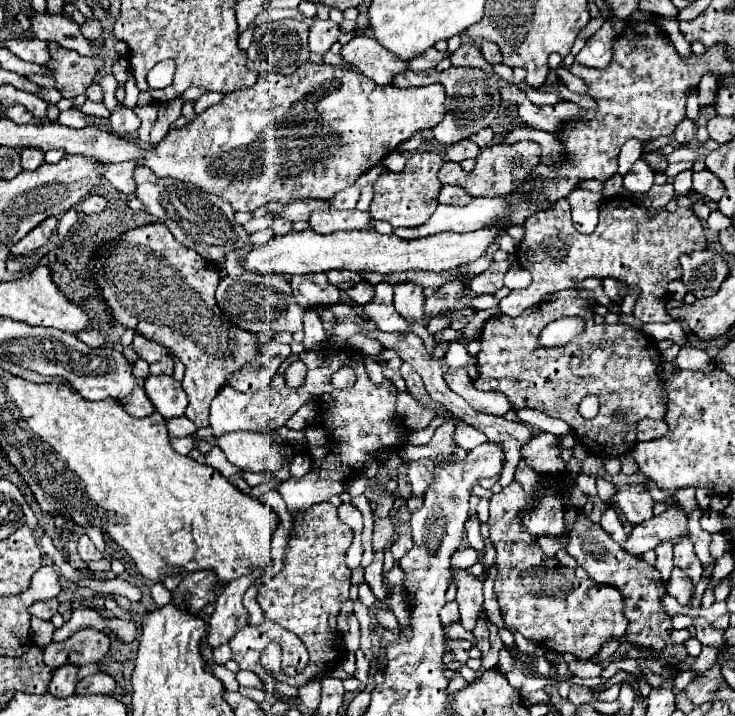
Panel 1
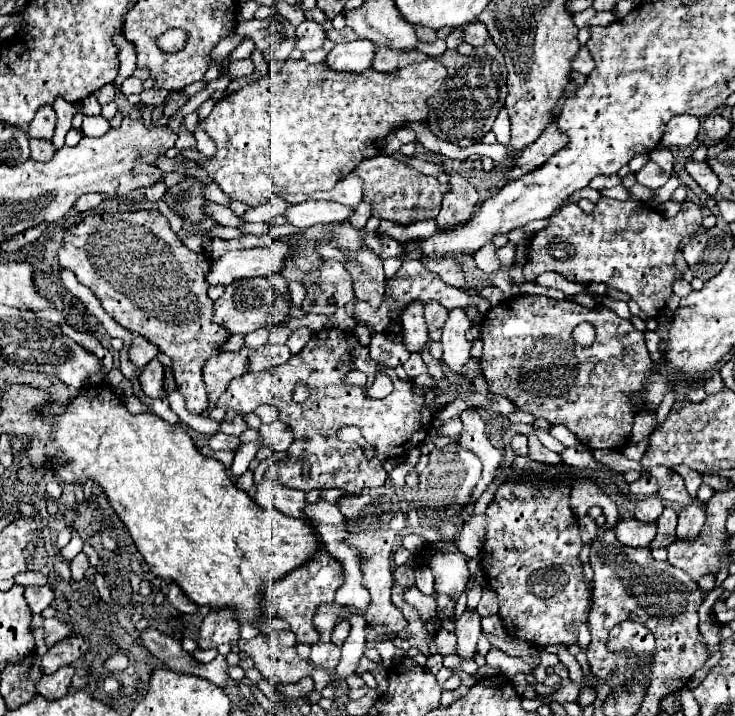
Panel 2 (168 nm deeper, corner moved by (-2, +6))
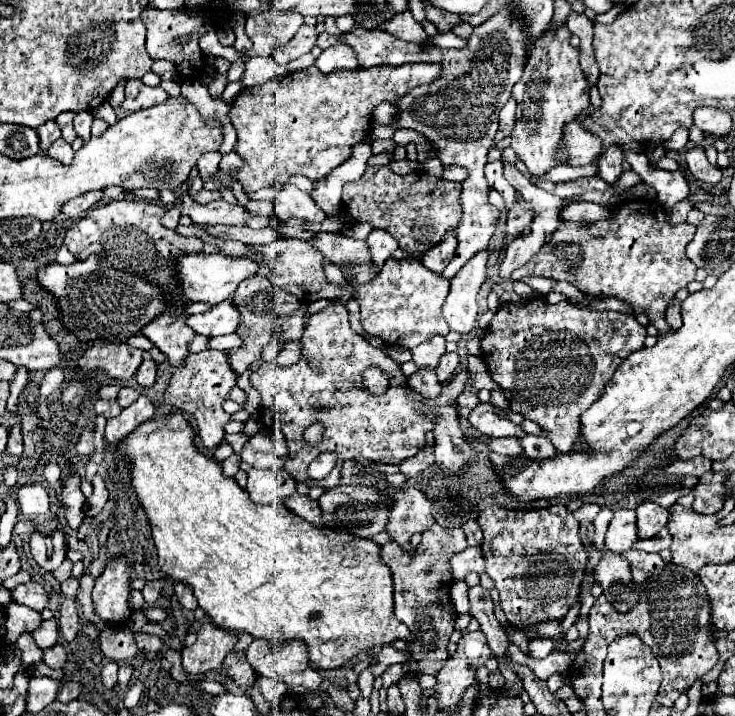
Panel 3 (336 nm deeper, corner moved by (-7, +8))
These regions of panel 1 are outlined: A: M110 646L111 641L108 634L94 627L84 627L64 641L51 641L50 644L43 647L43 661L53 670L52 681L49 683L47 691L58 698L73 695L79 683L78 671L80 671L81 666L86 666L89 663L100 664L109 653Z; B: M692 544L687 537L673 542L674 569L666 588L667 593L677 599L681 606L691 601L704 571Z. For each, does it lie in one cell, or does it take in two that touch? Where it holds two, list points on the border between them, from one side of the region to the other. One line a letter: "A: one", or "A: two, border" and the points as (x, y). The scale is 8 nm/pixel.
A: two, border (80, 666), (65, 663), (53, 670)
B: two, border (674, 566), (681, 569), (694, 586)

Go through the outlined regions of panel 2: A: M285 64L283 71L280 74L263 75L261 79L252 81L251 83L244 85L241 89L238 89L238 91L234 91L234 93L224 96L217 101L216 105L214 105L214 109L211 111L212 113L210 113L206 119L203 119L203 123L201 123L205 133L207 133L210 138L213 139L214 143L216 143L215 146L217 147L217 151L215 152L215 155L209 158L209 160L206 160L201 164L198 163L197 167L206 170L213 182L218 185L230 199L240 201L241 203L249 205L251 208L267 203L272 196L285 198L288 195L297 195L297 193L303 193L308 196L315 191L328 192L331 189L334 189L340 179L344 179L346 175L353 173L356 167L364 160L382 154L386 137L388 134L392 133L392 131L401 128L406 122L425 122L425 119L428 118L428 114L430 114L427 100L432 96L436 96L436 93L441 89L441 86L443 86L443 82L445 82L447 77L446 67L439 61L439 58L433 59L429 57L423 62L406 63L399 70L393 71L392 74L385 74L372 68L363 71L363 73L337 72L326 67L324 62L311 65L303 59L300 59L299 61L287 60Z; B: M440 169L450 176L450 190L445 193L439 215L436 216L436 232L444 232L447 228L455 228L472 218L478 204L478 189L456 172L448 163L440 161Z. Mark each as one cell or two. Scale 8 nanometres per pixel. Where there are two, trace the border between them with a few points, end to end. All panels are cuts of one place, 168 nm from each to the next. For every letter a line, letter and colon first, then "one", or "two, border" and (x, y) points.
A: one
B: one

